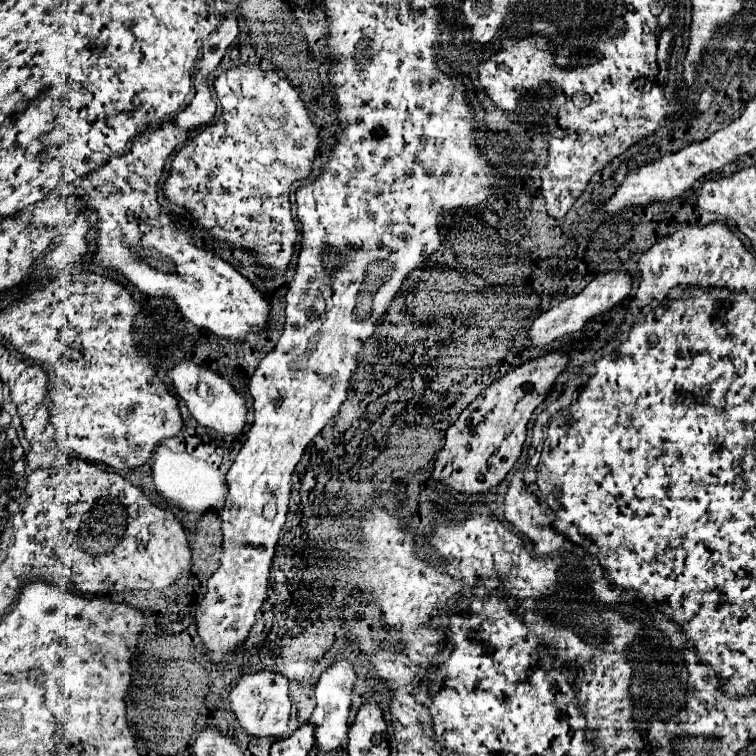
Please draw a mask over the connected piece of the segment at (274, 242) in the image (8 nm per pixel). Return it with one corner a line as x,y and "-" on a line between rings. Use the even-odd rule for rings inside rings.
258,64
236,66
222,72
214,80
214,90
222,102
222,116
214,118
190,140
190,144
176,152
172,160
172,176
168,176
162,186
164,198
184,206
210,238
252,252
260,266
284,274
290,266
298,238
290,210
290,190
296,180
304,180
312,172
312,162
320,148
316,126
298,92
284,78
276,76
276,72
262,70

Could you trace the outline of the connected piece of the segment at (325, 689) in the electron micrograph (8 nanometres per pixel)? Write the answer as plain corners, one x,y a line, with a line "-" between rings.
338,654
338,660
322,674
322,678
316,686
318,704
316,704
316,710
310,718
310,724
314,724
314,746
320,752
336,750
348,738
348,712
350,712
350,698
352,698
354,682
356,682
354,664

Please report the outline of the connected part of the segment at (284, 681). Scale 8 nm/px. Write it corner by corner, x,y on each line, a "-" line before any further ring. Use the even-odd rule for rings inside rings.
252,672
238,678
236,688
230,692
230,706
234,716
246,734
254,738
282,738
288,730
290,718
290,698
288,698
288,678
274,672

